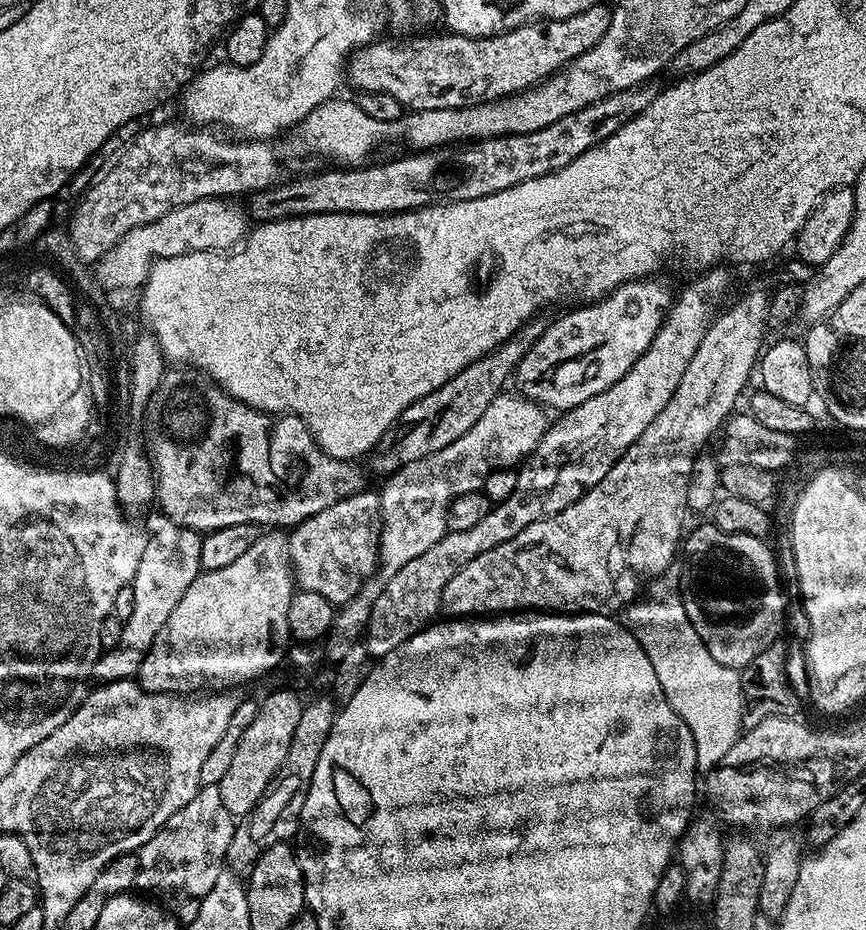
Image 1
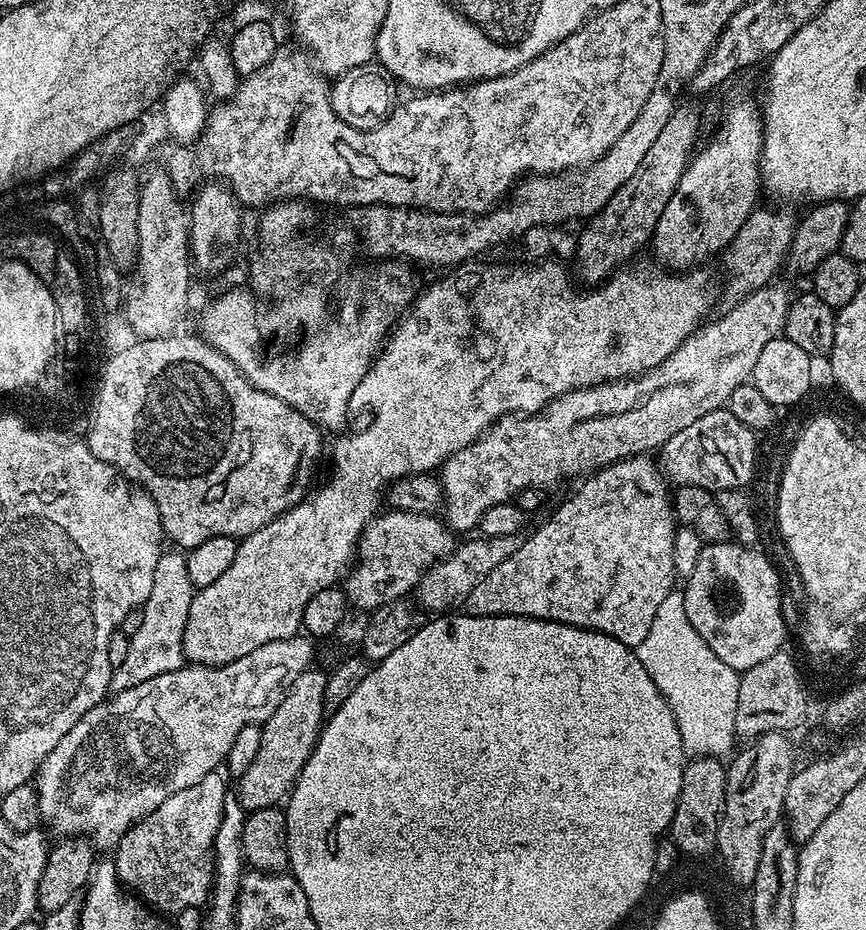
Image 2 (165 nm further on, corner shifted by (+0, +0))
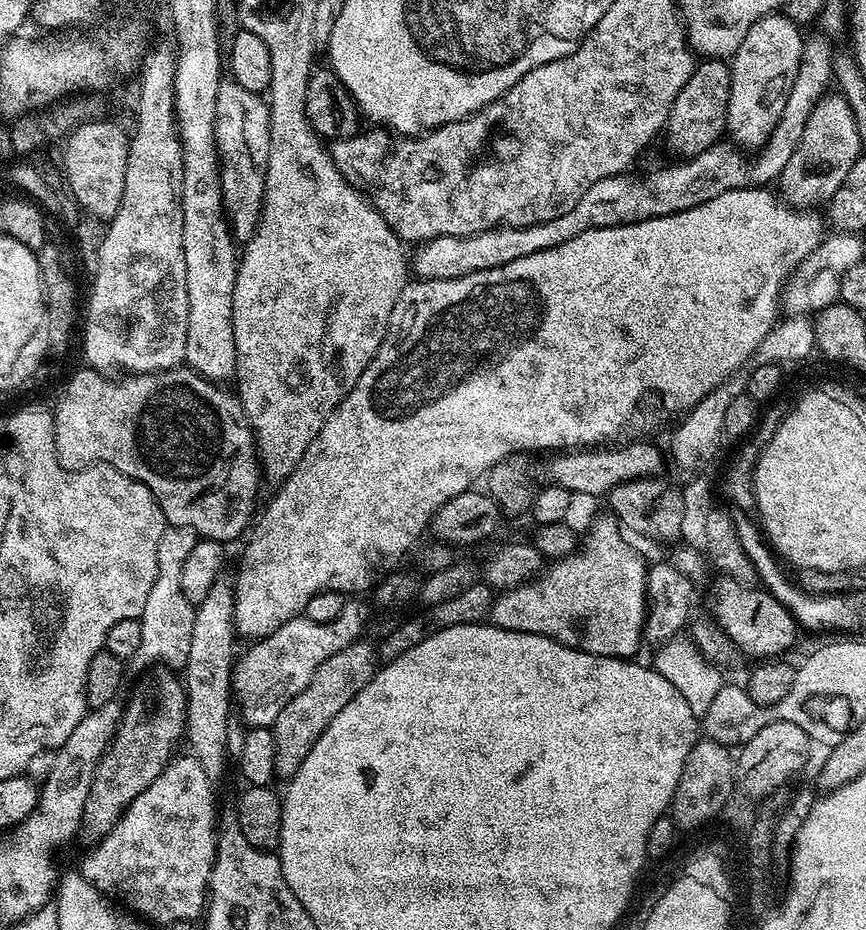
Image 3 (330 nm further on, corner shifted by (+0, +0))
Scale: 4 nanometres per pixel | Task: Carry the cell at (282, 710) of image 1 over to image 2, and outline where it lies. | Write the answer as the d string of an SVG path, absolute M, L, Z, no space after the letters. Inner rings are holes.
M309 670L298 674L282 702L278 702L278 710L262 725L262 746L258 746L254 766L238 777L238 795L245 813L277 807L295 788L296 779L316 749L316 740L326 723L324 695L328 677L320 672Z

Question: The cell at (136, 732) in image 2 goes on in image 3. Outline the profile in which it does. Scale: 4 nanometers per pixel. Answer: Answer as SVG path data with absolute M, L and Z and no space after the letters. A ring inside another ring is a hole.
M352 598L345 603L342 614L330 622L314 622L301 614L288 620L278 630L259 639L252 649L235 661L232 670L232 691L235 703L240 703L245 725L254 728L269 727L280 713L280 706L294 692L302 691L314 678L318 666L338 650L346 650L355 640L361 639L368 608L363 599Z

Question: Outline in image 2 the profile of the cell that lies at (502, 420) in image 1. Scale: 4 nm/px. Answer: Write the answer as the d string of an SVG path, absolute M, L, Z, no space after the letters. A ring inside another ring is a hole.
M773 282L766 287L751 292L745 299L740 300L738 304L729 307L726 310L728 312L723 318L712 323L709 321L702 324L688 336L686 342L684 342L670 358L666 358L666 361L660 363L658 367L651 368L640 376L628 377L626 380L608 381L605 384L598 384L590 388L577 388L564 396L560 396L557 400L551 400L546 407L535 414L513 414L505 416L502 420L496 421L483 436L479 436L479 438L470 446L466 446L462 450L455 452L439 469L438 479L441 487L444 488L442 516L446 521L447 527L456 534L468 532L471 528L473 530L479 525L480 519L486 514L486 510L490 510L492 506L509 503L509 501L516 497L522 490L526 490L527 488L543 489L545 487L544 484L552 484L555 480L560 480L580 472L584 472L583 474L591 474L604 467L608 467L619 460L625 460L627 457L651 453L652 451L659 449L659 447L672 438L674 434L678 434L679 431L684 430L690 426L691 423L696 422L698 418L702 418L704 414L725 407L728 403L730 394L732 394L738 386L747 383L751 379L755 363L758 362L758 357L762 354L762 349L766 346L767 342L776 340L777 337L783 335L787 314L790 310L790 305L794 301L794 294L791 294L789 288L780 283L781 282Z

